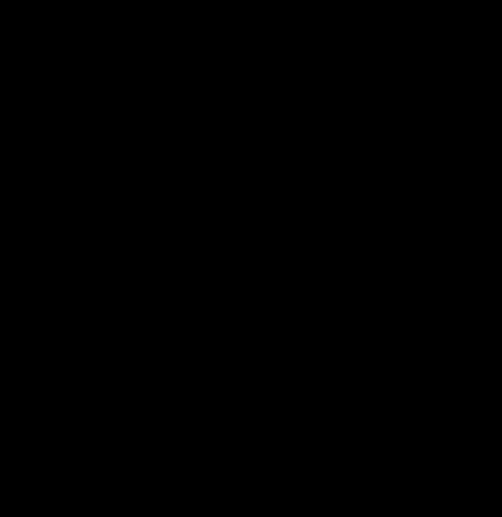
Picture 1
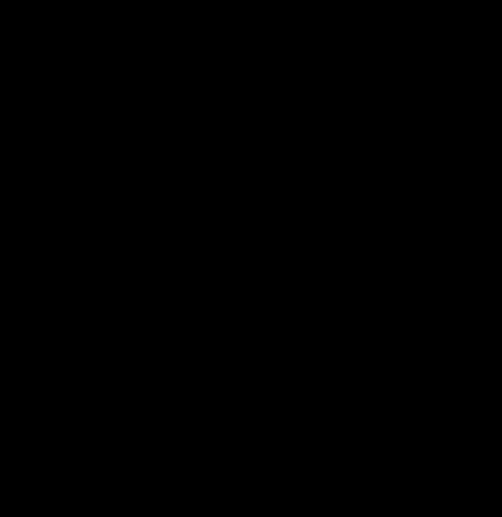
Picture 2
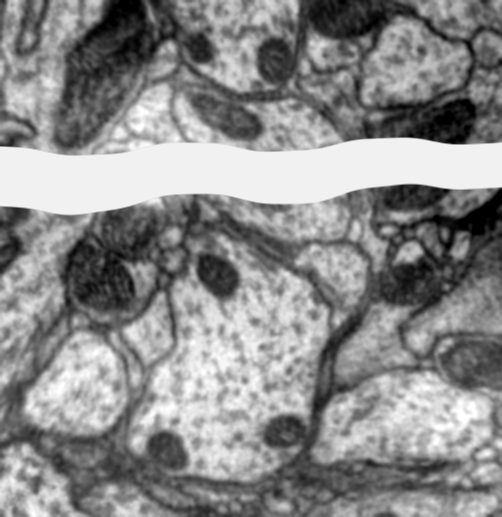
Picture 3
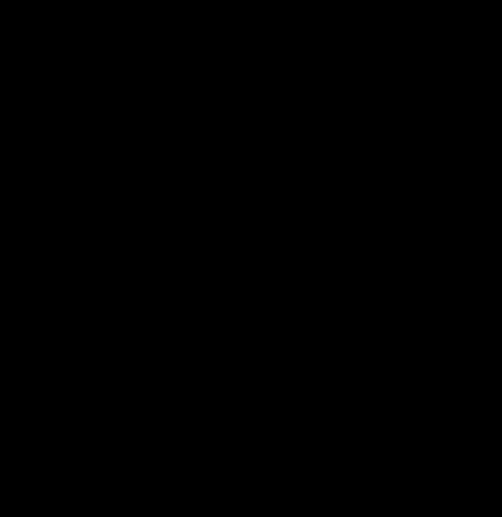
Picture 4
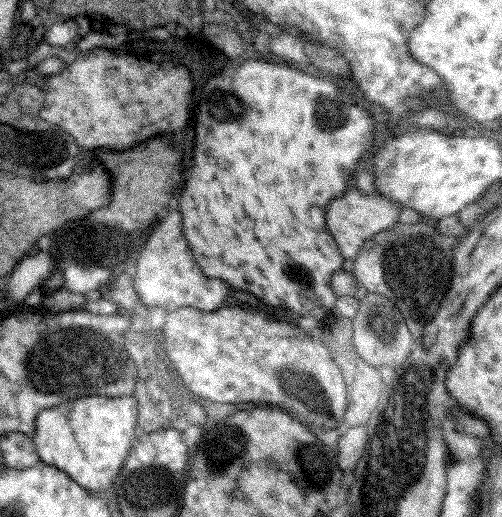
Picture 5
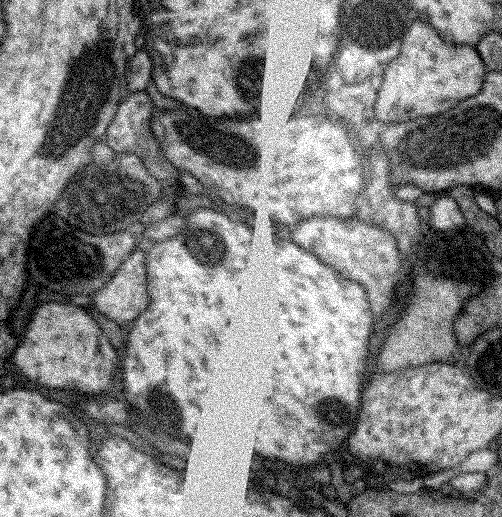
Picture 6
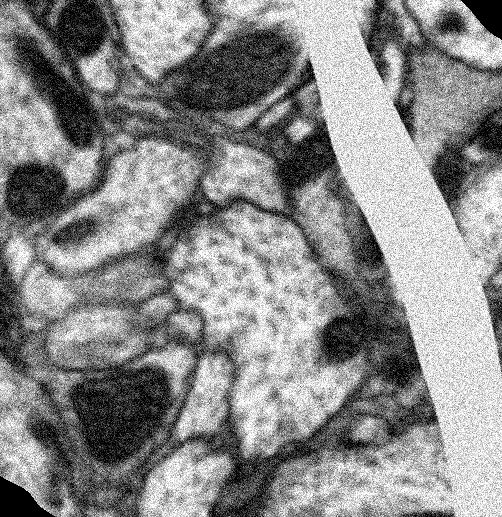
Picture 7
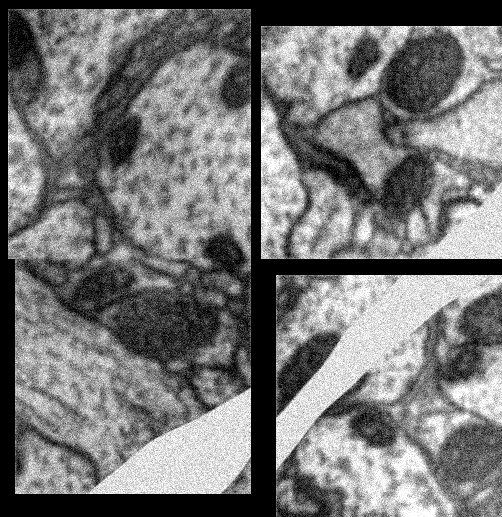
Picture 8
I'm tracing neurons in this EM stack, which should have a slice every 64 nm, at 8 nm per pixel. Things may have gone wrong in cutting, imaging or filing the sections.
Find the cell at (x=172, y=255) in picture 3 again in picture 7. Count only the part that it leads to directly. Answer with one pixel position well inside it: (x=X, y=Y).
(x=188, y=326)

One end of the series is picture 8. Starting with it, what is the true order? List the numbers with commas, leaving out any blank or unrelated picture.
8, 6, 3, 5, 7

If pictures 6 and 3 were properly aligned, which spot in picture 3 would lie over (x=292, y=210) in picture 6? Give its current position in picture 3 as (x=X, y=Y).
(x=298, y=238)

